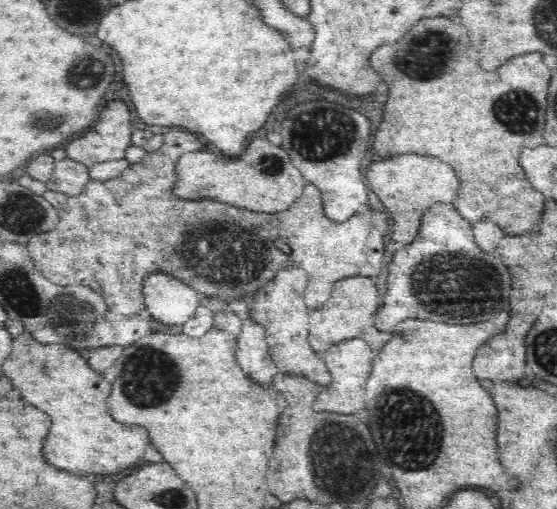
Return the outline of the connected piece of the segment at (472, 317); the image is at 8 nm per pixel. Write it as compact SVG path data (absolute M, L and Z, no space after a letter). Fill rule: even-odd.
M440 202L428 208L422 216L420 233L412 243L396 246L387 267L388 295L375 313L376 321L372 321L382 331L392 333L396 325L408 317L450 325L466 321L470 325L492 319L484 315L510 311L512 275L508 275L508 267L500 259L478 249L472 225L460 217L452 203ZM410 275L422 281L418 285L410 283Z

